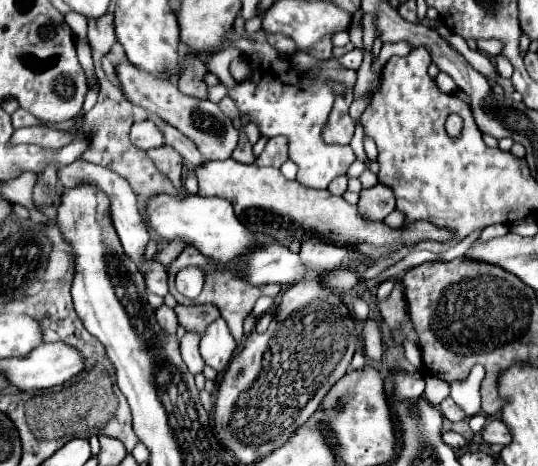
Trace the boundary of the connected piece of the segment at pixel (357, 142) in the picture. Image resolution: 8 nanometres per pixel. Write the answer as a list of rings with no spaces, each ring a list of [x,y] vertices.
[[[357,123],[350,146],[353,149],[356,157],[360,160],[364,160],[366,167],[369,168],[370,162],[368,161],[369,159],[367,158],[364,151],[363,136],[364,136],[363,128],[361,127],[361,125]]]

